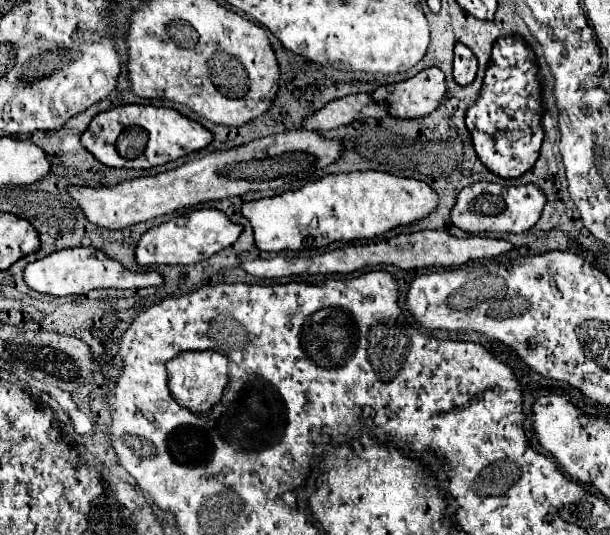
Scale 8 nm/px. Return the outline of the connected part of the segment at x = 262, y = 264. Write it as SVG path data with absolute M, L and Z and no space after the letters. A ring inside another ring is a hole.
M416 231L410 235L396 235L386 241L378 241L372 245L346 245L336 251L328 251L307 257L294 256L274 257L274 259L256 259L256 261L246 261L240 267L262 279L278 279L278 277L288 277L288 275L300 275L300 273L352 273L364 267L376 267L376 265L394 265L404 271L408 269L422 269L422 267L460 267L470 261L478 259L496 259L508 251L512 251L514 245L504 239L488 239L488 237L452 237L450 233L440 233L440 231Z

